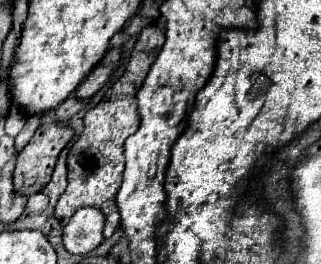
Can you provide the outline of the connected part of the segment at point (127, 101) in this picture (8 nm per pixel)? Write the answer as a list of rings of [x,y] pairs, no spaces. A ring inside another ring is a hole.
[[[151,24],[143,28],[133,52],[131,60],[123,72],[123,76],[107,90],[105,98],[85,114],[85,130],[79,140],[73,144],[67,156],[67,170],[69,170],[69,184],[67,190],[61,194],[55,206],[55,218],[67,220],[79,208],[93,206],[105,214],[105,238],[111,238],[113,232],[121,226],[121,216],[115,204],[115,196],[121,188],[123,180],[123,142],[137,132],[139,128],[139,112],[137,112],[137,92],[139,84],[145,82],[151,64],[155,62],[161,46],[165,42],[165,26]]]

